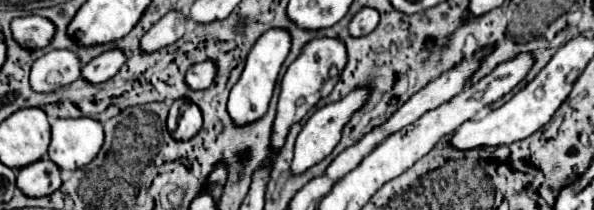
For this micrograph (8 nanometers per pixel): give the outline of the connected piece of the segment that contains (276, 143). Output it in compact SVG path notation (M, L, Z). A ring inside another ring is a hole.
M317 38L305 46L301 56L289 66L289 70L283 76L281 82L281 94L279 94L279 106L277 106L277 116L273 122L273 132L271 132L271 144L269 150L275 154L285 146L285 138L295 122L301 122L305 114L325 96L331 94L333 86L339 80L341 68L347 62L345 46L335 40L335 38ZM333 70L333 74L329 74Z

